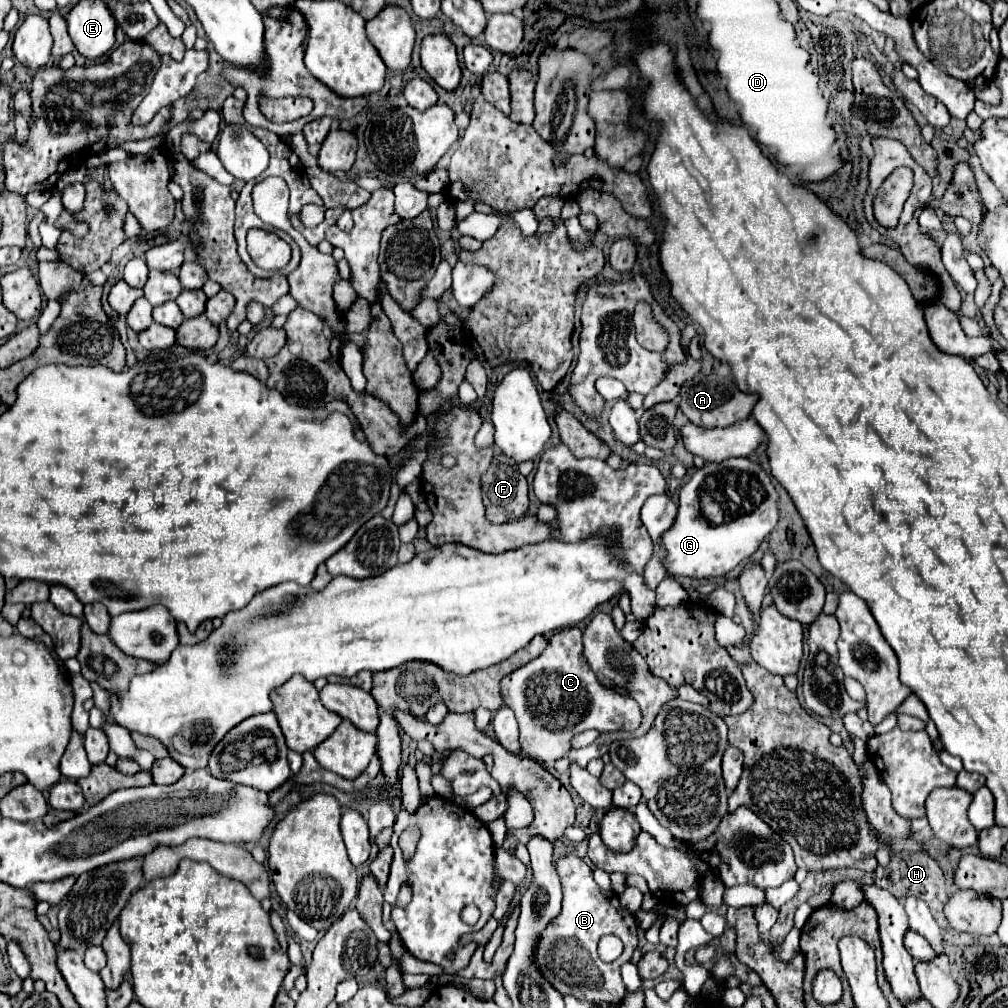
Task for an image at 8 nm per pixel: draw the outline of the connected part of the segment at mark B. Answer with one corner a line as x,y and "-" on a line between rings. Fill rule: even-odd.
571,853
561,857
557,861
557,873
563,885
563,909
543,931
535,961
559,993
583,1001
607,1001
609,1005
617,1005
627,993
627,987
621,981
621,965
631,961
633,951
637,949
635,915
619,905
617,893
603,891
593,881
593,871
583,859
-
607,933
615,933
625,943
623,953
611,963
601,961
597,955
597,943

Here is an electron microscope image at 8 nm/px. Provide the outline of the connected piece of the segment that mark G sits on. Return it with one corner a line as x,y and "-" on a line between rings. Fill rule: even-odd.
727,459
723,463
707,463
697,469
693,477
681,487
679,493
679,515
673,527
661,537
663,547
667,549
665,565
671,575
709,579
723,577
731,569
735,569
743,559
751,557
759,543
777,527
779,521
779,493
775,489
773,477
751,459
-
721,471
733,471
735,493
737,493
737,515
729,523
713,525
705,517
701,517
699,509
699,489
703,487
707,477
717,477

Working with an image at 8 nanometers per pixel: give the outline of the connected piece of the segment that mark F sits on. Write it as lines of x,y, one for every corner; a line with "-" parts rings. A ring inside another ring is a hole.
495,455
489,471
483,475
483,503
487,507
487,519
493,523
507,523
521,519
529,509
529,485
519,473
515,461
505,455

